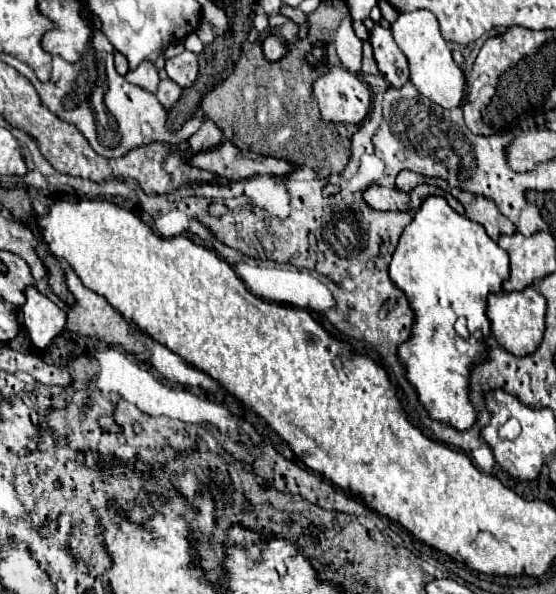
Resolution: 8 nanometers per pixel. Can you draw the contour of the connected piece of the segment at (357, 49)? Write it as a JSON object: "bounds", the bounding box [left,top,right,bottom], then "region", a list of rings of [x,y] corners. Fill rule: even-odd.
{"bounds":[335,17,363,73],"region":[[[347,17],[335,37],[335,47],[337,47],[337,55],[343,63],[343,67],[347,67],[351,73],[361,73],[361,47],[363,41],[355,35],[353,27],[351,27],[351,17]]]}

